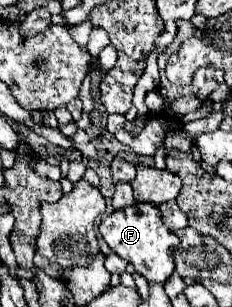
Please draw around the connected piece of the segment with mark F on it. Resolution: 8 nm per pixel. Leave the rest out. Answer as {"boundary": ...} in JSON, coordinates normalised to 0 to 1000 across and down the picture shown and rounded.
{"boundary":[[[578,664],[534,684],[483,691],[440,730],[431,762],[517,840],[586,873],[638,919],[707,925],[750,886],[750,814],[767,808],[767,769],[698,730],[698,704],[664,664]]]}

